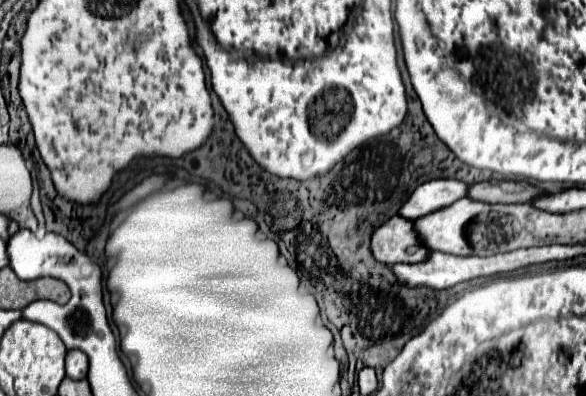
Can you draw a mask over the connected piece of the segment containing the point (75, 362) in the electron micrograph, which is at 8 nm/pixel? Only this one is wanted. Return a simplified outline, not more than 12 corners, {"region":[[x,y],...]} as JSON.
{"region":[[78,349],[66,355],[66,375],[84,379],[88,357]]}

